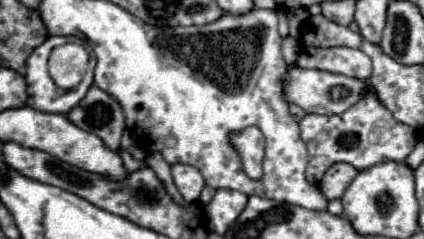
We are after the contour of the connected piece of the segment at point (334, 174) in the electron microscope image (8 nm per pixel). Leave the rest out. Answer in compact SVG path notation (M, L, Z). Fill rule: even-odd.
M334 163L324 173L324 177L320 181L320 189L328 201L340 199L356 175L358 175L358 169L352 167L350 163Z

